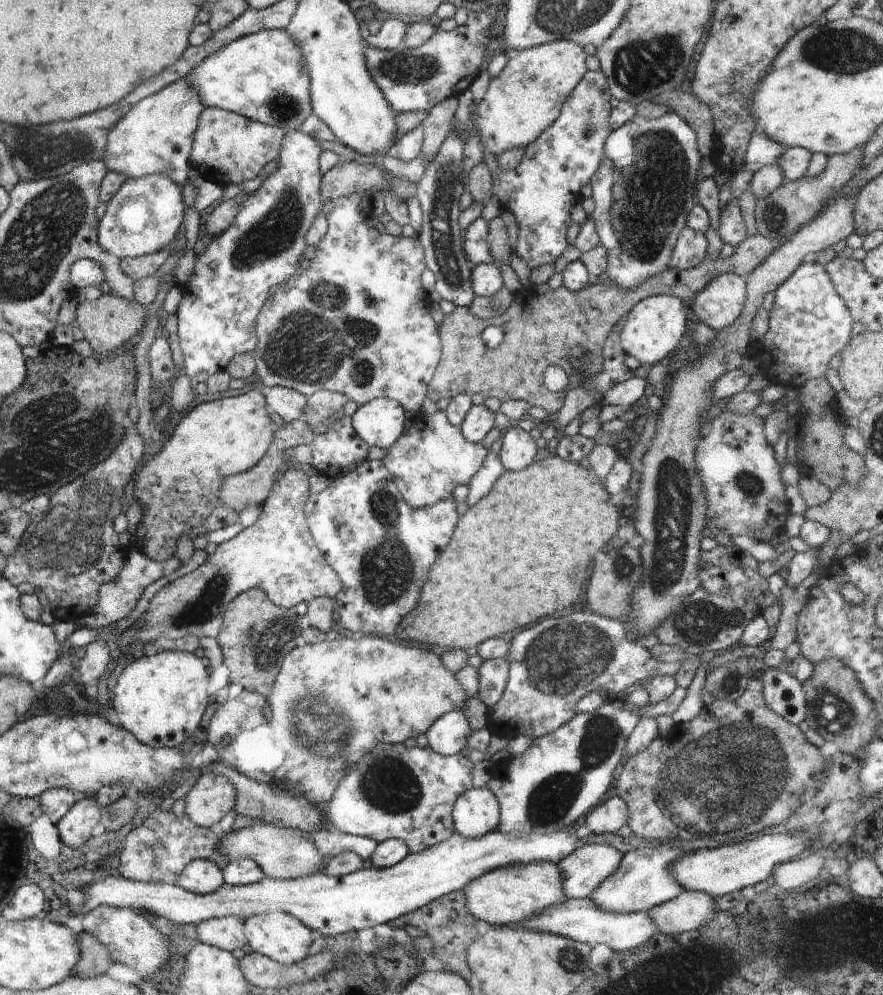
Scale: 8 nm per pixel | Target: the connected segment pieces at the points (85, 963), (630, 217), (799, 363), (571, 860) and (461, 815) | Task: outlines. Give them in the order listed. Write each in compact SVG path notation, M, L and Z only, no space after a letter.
M83 931L76 936L79 938L81 960L77 963L73 974L81 979L106 975L108 968L115 962L110 949L92 933Z
M672 111L652 120L636 114L624 126L611 132L606 142L606 158L591 182L595 204L591 219L595 222L600 244L608 250L607 274L610 280L634 288L668 268L678 235L687 226L692 207L698 204L696 178L701 160L697 134Z
M815 261L813 263L803 262L795 271L792 276L789 276L775 291L774 291L774 303L772 304L772 308L770 308L769 312L769 327L768 330L764 333L764 352L766 352L766 356L768 358L760 358L760 362L762 362L762 368L764 368L764 372L768 372L768 376L772 376L772 378L776 378L776 383L771 384L779 384L779 382L786 382L786 380L790 380L790 382L798 382L798 380L804 380L804 378L809 379L819 379L820 377L824 377L826 371L828 370L828 362L836 356L836 354L842 352L843 348L850 342L851 337L853 336L851 333L852 324L854 322L851 314L849 313L848 307L844 304L843 298L840 298L840 295L836 292L834 285L832 284L832 279L828 274L828 271L824 266L819 265Z
M580 844L574 853L558 861L563 893L568 899L588 899L614 874L624 854L608 844Z
M488 787L473 788L458 795L453 806L454 826L458 834L469 839L484 837L498 830L501 810L498 799Z

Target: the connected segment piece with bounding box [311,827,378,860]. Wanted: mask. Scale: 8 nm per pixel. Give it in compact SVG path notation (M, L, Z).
M327 827L320 829L311 836L322 856L330 854L336 856L340 853L353 852L358 854L362 860L366 860L378 844L375 840L360 835L349 835Z

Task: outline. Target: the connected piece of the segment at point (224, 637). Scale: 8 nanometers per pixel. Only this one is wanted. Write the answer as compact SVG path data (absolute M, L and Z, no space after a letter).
M262 588L240 593L228 606L216 638L223 650L223 664L230 670L229 682L242 684L247 691L270 694L278 668L288 654L286 646L292 648L294 638L303 638L300 619L301 615L295 612L295 608L284 609L273 604Z

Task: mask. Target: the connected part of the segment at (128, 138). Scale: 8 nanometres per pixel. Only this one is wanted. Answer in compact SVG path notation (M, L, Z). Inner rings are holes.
M185 79L173 82L128 110L116 128L111 130L102 160L109 171L119 172L127 178L164 175L182 188L189 180L191 149L205 108L199 92Z

